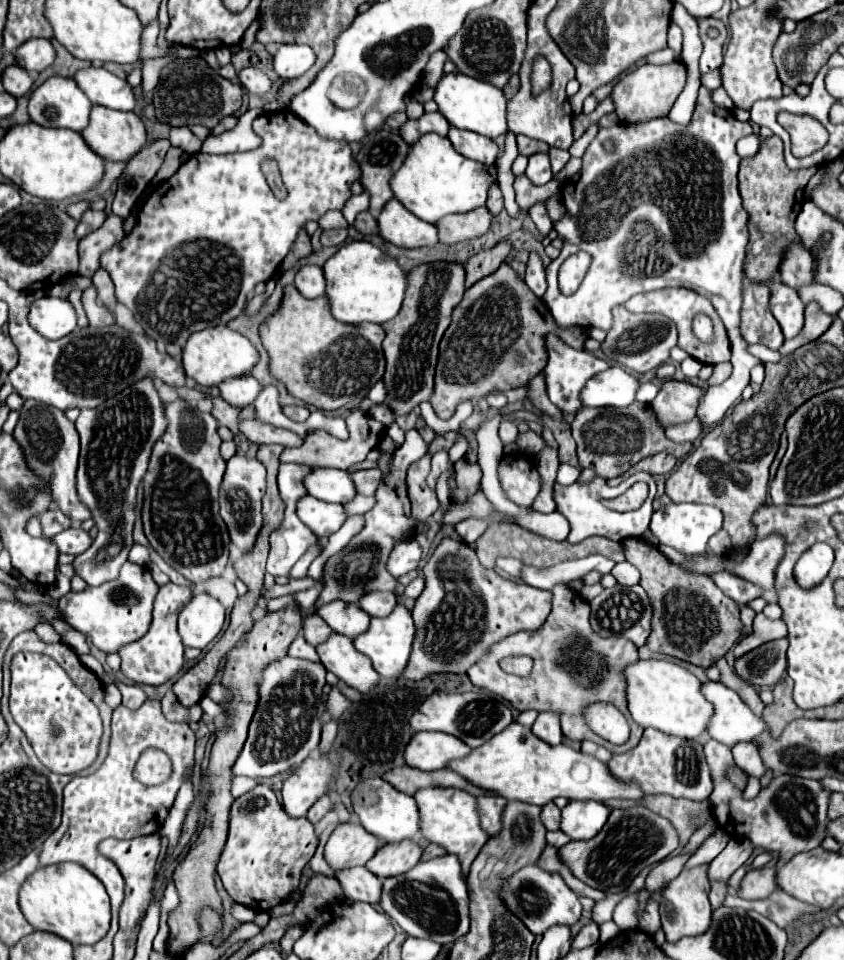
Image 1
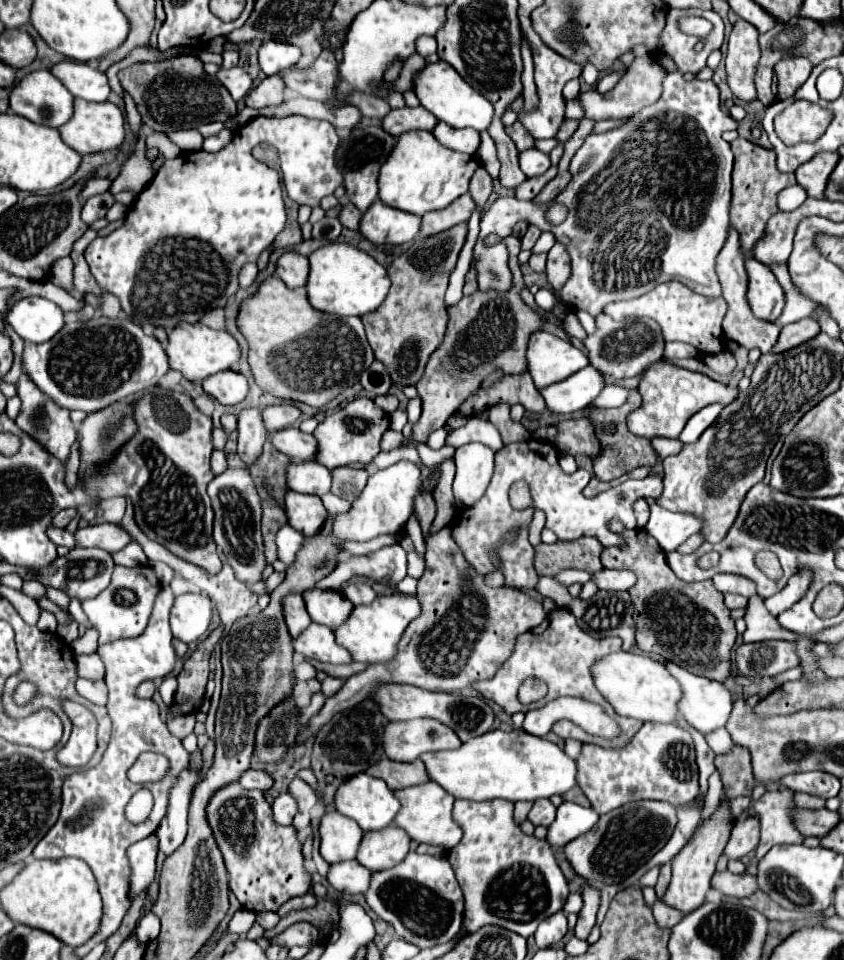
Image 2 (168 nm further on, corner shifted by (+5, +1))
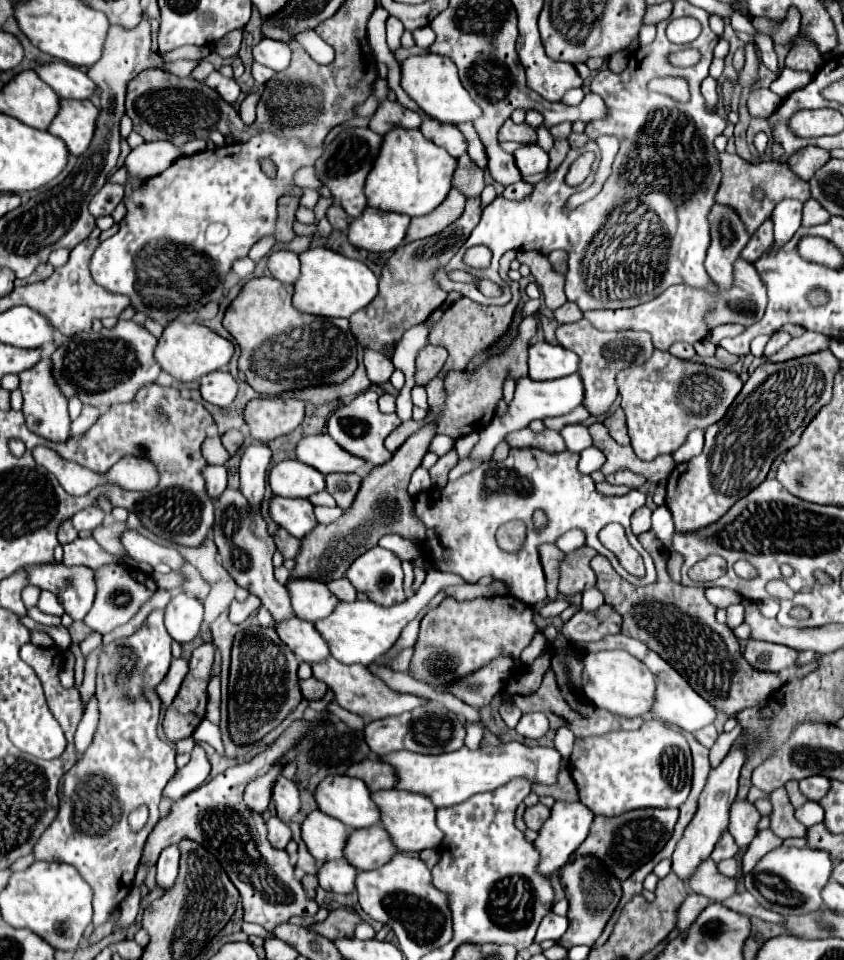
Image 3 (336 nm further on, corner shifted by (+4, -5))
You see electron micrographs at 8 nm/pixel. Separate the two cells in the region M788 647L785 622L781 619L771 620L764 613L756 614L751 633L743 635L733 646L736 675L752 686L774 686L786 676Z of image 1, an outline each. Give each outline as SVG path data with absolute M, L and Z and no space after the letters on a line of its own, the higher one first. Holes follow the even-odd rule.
M764 613L756 614L751 633L743 635L739 642L733 646L734 657L740 658L743 654L751 652L751 650L766 644L766 642L782 638L787 638L787 631L783 620L771 620Z
M789 639L772 640L735 658L736 675L752 686L774 686L787 673Z

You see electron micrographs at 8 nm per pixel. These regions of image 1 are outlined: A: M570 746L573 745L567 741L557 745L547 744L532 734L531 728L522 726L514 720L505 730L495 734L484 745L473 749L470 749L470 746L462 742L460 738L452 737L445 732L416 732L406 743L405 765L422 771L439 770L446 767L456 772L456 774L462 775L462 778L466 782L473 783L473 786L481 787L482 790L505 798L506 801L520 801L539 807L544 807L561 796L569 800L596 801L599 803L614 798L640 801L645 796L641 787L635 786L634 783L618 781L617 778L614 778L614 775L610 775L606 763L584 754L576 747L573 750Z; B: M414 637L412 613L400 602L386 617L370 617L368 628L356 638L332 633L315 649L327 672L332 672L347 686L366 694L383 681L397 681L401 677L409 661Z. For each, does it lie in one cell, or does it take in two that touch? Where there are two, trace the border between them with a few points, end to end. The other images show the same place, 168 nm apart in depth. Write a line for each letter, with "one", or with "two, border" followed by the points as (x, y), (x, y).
A: two, border (471, 749), (465, 756), (455, 758), (444, 766)
B: two, border (353, 639), (353, 645), (371, 662), (371, 666), (382, 681)

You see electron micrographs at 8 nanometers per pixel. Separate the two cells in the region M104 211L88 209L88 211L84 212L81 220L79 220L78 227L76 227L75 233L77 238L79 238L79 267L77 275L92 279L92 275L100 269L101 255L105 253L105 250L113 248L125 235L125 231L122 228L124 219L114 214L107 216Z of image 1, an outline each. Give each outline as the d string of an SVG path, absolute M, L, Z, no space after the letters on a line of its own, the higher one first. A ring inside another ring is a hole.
M88 209L88 211L84 212L75 230L77 238L85 238L85 236L100 228L107 218L106 212L104 211Z
M114 214L108 215L106 221L100 228L91 232L85 238L79 239L78 251L79 251L79 267L77 275L85 276L92 279L92 275L100 269L100 258L105 250L113 248L118 242L122 240L122 237L125 235L123 230L124 219L115 216Z

